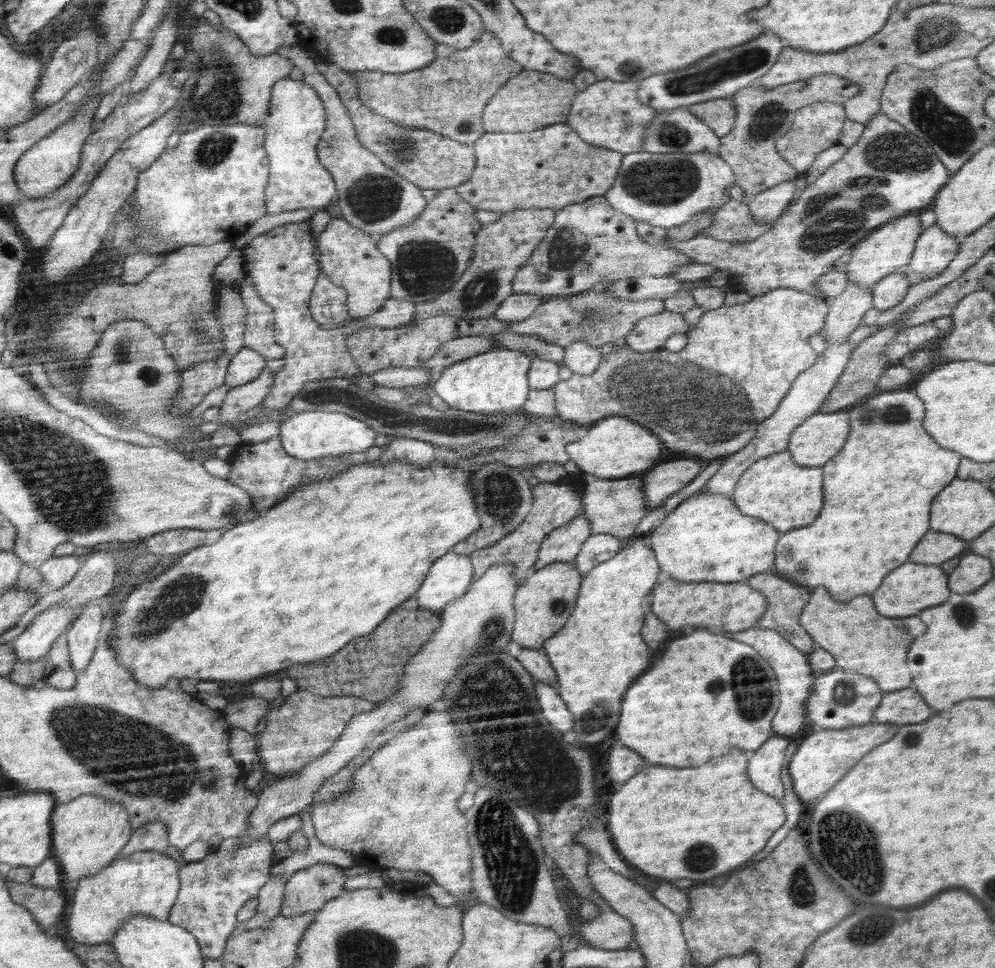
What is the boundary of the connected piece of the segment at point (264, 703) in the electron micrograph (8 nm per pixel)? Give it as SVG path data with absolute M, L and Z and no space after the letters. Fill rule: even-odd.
M246 698L235 703L230 703L223 710L227 712L226 719L232 728L240 728L252 735L256 734L256 725L265 716L265 712L270 708L270 701L264 698Z

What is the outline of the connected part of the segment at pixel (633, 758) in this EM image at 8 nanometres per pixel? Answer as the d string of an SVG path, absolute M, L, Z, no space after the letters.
M614 744L608 760L608 776L614 782L626 782L646 766L646 760L623 744Z

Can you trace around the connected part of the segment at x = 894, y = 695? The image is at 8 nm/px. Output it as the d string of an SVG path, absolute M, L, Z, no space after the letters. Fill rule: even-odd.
M914 690L889 692L881 698L874 713L874 721L878 723L916 724L924 722L932 716L932 708Z

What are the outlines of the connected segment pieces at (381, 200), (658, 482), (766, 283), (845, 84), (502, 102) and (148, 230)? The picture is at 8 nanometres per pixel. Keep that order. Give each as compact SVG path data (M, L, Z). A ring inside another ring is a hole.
M298 41L288 47L280 47L276 53L292 61L304 74L301 80L320 92L320 96L324 96L323 104L328 104L328 132L323 132L324 140L319 140L320 160L324 160L324 168L332 172L338 187L339 216L375 237L415 222L427 208L428 202L422 195L422 189L402 178L394 169L385 165L379 156L364 147L355 131L354 120L336 88L319 72L316 61L312 61Z
M682 458L674 462L656 465L649 472L641 474L643 495L647 500L647 512L658 508L670 496L684 488L697 474L706 468L708 462L693 458Z
M880 110L865 124L860 140L847 147L846 154L825 170L814 185L806 187L796 201L793 199L789 202L785 211L773 221L771 229L761 238L732 245L728 241L699 234L686 242L673 242L671 248L686 254L696 263L718 267L725 274L727 289L730 291L746 290L753 297L758 297L777 288L793 288L828 300L818 293L814 281L834 270L834 262L874 229L911 211L929 208L949 178L949 171L938 160L932 146L924 142L924 138L918 138Z
M836 74L816 75L806 80L781 84L776 88L764 88L754 82L733 94L736 111L735 126L727 135L719 137L719 156L722 157L736 176L735 184L740 186L745 199L768 191L768 188L784 184L798 176L786 160L778 156L776 141L783 137L795 119L796 111L815 102L845 103L859 93L859 86L852 80Z
M523 69L519 72L520 76L516 76L516 80L507 80L500 87L500 96L496 96L496 100L490 100L483 112L483 129L485 132L530 132L558 123L566 123L567 116L570 114L571 104L575 100L575 96L580 94L580 84L574 84L573 79L561 79L560 77L540 72L534 69Z
M241 122L234 123L232 126L195 126L192 130L182 133L176 146L165 150L156 162L148 166L147 170L138 176L138 186L135 188L135 193L124 207L133 206L137 213L133 216L139 226L141 226L141 235L137 238L137 244L141 248L150 248L155 246L157 242L165 242L169 244L171 251L176 251L180 247L193 244L194 246L208 246L209 244L216 244L218 242L235 241L241 234L245 234L247 229L262 216L267 214L264 193L266 193L267 182L269 179L269 158L264 148L264 141L266 136L266 126L259 124L247 124Z

